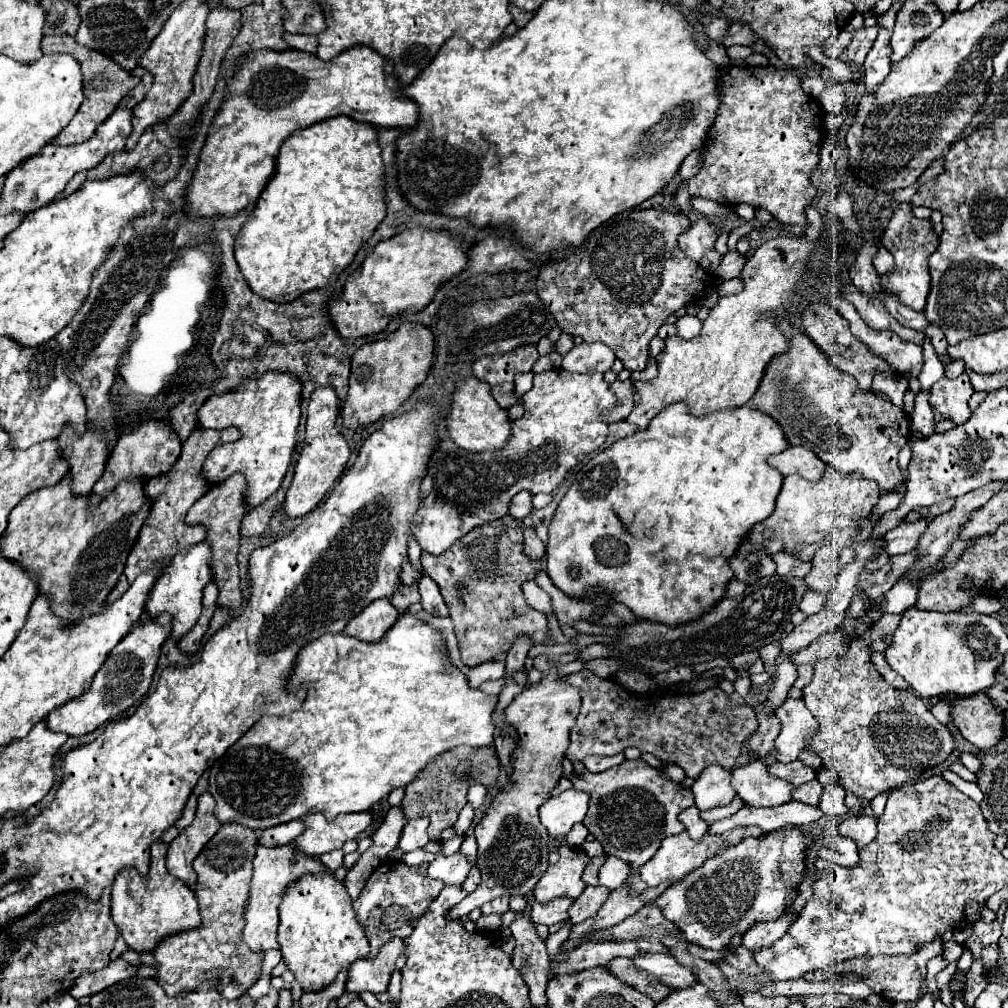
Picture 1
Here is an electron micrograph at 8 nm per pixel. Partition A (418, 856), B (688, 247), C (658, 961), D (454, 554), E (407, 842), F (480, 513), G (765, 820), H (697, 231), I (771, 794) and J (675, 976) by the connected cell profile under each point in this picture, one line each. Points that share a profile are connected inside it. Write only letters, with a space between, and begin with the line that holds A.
A
B H
C J
D
E
F
G
I

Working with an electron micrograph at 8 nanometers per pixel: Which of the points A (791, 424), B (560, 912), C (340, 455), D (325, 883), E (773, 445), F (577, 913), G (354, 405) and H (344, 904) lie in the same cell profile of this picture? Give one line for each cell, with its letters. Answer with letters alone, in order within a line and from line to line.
A
B
C
D H
E
F
G

